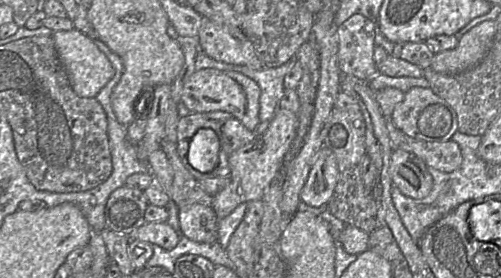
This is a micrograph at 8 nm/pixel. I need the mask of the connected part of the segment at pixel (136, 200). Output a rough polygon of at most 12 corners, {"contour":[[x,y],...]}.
{"contour":[[127,184],[105,205],[105,228],[131,235],[145,222],[144,191]]}

